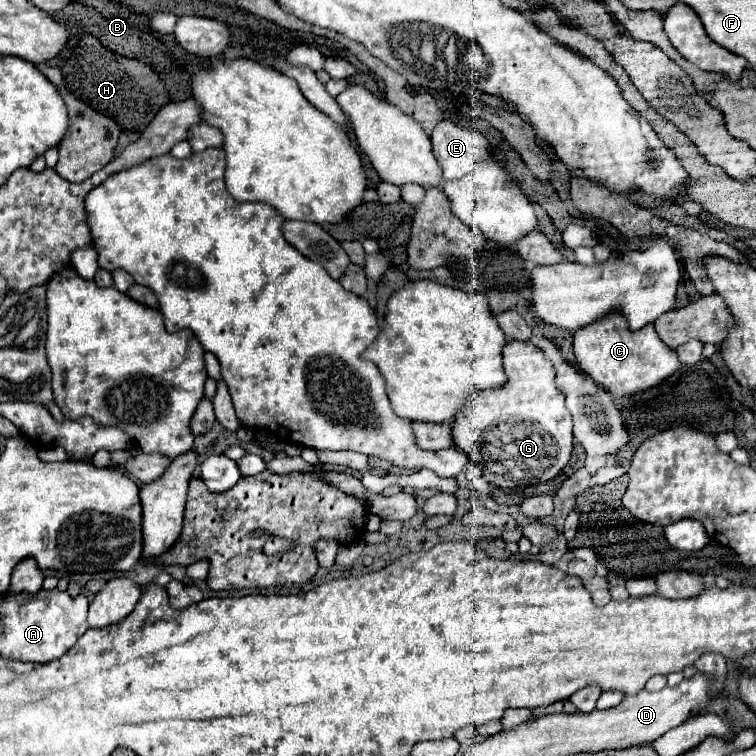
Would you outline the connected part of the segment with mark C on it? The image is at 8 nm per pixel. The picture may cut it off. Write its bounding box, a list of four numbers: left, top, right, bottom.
[574,312,680,396]

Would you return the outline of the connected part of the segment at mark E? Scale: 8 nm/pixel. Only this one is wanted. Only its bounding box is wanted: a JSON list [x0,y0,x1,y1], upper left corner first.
[430,120,490,182]

